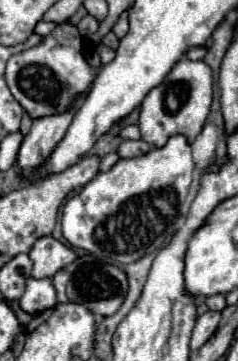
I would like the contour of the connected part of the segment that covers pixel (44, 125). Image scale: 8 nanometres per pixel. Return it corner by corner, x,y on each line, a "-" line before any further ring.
74,110
58,114
58,116
44,116
34,120
30,132
22,140
20,152
18,152
18,168
20,170
36,170
40,168
48,156
54,152
54,148
62,142
72,118

